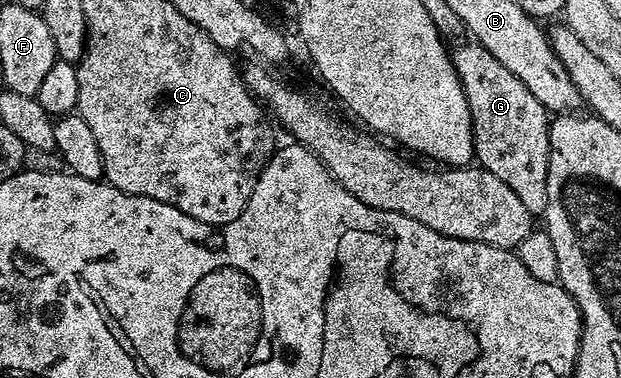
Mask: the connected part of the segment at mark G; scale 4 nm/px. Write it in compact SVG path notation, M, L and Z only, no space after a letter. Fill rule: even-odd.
M466 42L459 48L454 48L453 58L455 72L459 74L463 92L469 101L471 128L475 138L475 159L478 166L493 173L493 177L498 177L500 181L505 181L505 185L509 185L509 189L513 189L513 193L521 197L525 209L529 209L533 217L546 216L549 201L547 174L549 173L549 145L551 144L549 113L543 108L541 101L537 101L537 97L533 97L533 93L529 93L529 89L525 89L525 85L521 85L521 81L513 77L513 73L509 73L509 69L505 69L501 61L497 61L497 57L493 57L493 53L486 51L480 43Z

